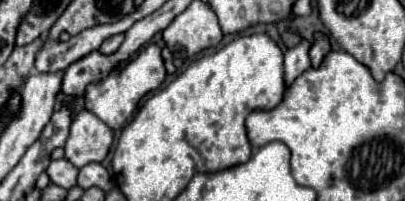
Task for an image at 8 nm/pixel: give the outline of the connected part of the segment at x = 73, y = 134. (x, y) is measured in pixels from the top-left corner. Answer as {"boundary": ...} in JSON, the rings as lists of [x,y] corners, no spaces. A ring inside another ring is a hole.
{"boundary":[[[82,110],[70,126],[70,136],[64,146],[66,158],[76,168],[102,162],[112,146],[112,138],[112,130],[100,118],[88,110]]]}

